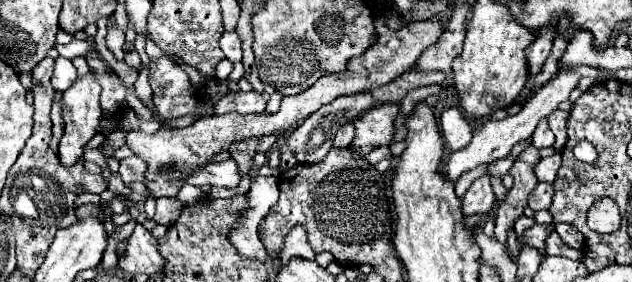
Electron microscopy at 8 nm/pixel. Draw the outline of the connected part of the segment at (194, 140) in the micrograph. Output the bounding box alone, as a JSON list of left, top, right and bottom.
[126,20,444,198]

